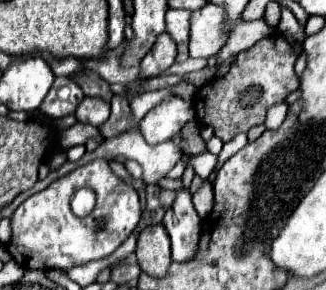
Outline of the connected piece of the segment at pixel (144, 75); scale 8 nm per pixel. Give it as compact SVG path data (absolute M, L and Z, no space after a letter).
M162 33L150 53L140 61L140 77L138 79L150 79L156 75L162 75L176 59L176 43L170 39L170 35Z

